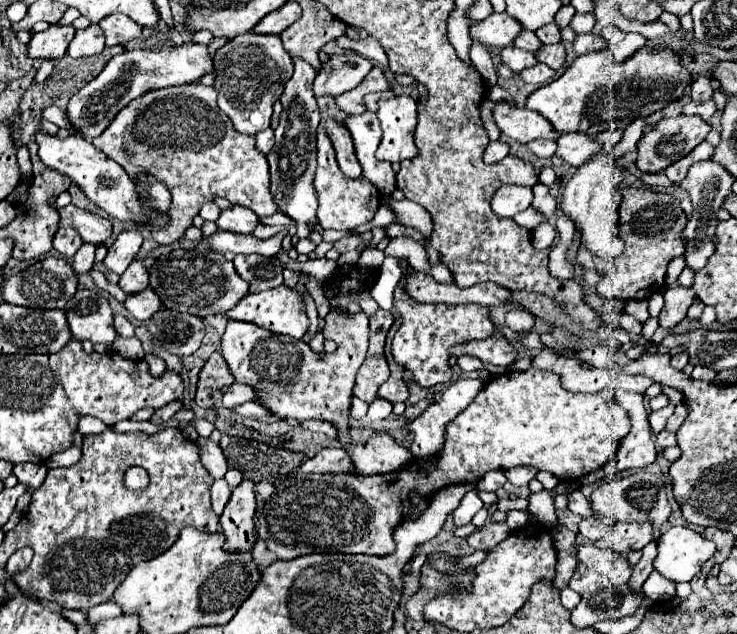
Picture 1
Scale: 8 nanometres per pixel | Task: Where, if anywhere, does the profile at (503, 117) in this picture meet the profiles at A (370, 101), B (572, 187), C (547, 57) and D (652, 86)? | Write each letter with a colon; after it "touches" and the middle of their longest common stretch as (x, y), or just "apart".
A: apart
B: apart
C: apart
D: touches (545, 119)

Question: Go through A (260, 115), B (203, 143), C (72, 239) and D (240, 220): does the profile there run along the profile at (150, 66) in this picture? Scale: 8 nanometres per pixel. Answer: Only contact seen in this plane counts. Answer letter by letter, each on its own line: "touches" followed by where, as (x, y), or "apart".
A: touches (213, 64)
B: touches (139, 97)
C: apart
D: apart

